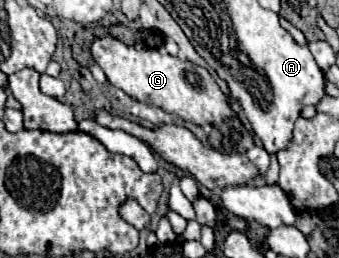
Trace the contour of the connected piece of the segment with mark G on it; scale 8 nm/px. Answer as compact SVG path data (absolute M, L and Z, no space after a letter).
M113 36L95 38L91 44L91 56L101 66L101 70L113 86L121 88L125 94L139 102L155 104L165 112L177 114L179 118L199 126L219 124L225 118L233 116L227 98L223 96L211 74L189 60L179 60L177 56L149 48L137 50Z

